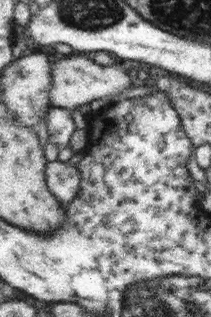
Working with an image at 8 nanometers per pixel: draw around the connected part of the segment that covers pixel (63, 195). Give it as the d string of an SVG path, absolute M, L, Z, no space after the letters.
M54 160L48 163L47 180L49 191L57 196L61 203L73 201L81 189L81 172L76 165L68 165L67 162Z

